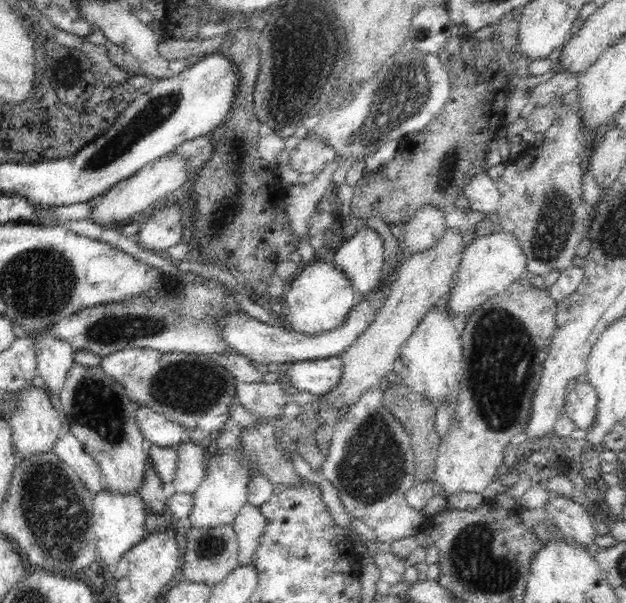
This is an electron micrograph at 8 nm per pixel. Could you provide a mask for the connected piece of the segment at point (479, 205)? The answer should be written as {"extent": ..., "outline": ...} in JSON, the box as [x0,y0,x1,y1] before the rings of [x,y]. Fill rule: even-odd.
{"extent":[463,170,501,216],"outline":[[[480,170],[463,190],[474,213],[482,212],[484,216],[499,212],[501,194],[497,183],[488,176],[488,172]]]}

